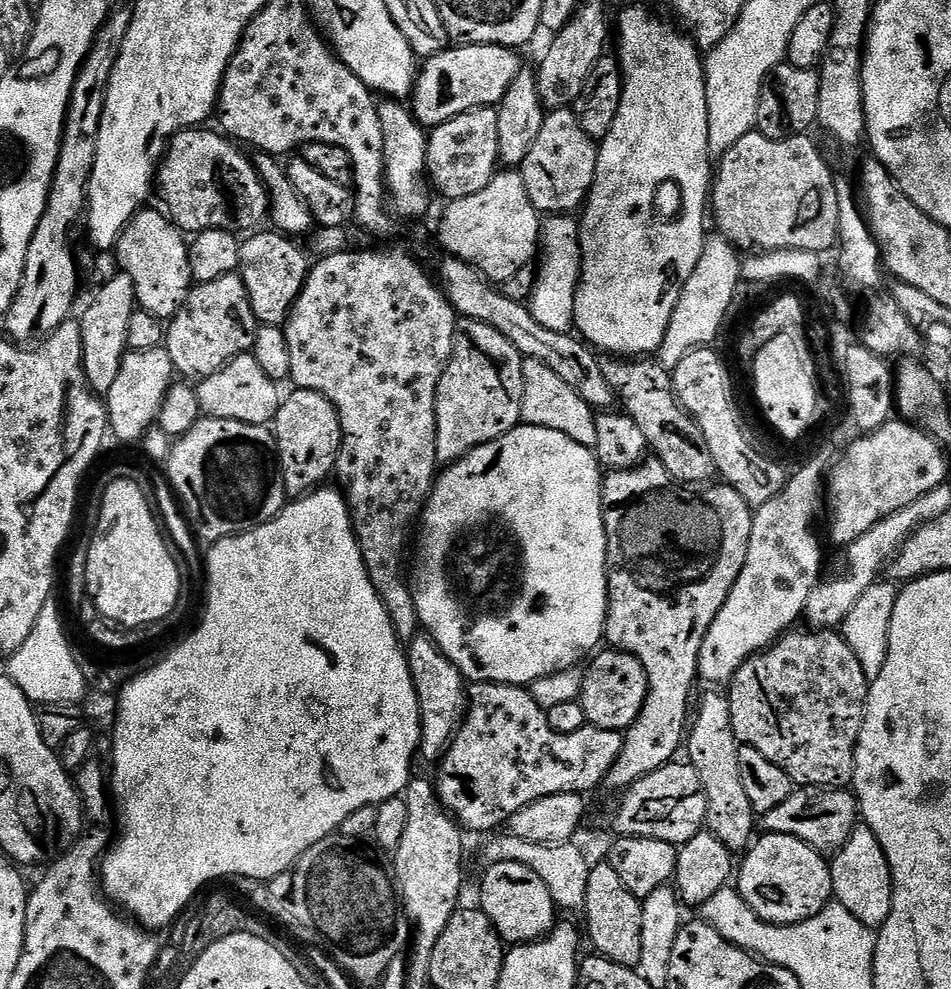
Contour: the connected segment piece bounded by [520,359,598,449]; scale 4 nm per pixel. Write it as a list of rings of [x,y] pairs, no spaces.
[[[524,359],[522,366],[522,378],[524,379],[524,393],[522,394],[521,421],[534,426],[542,426],[550,430],[558,430],[566,434],[566,438],[574,438],[582,446],[595,449],[598,430],[596,429],[596,416],[591,408],[550,366],[546,366],[537,359]]]

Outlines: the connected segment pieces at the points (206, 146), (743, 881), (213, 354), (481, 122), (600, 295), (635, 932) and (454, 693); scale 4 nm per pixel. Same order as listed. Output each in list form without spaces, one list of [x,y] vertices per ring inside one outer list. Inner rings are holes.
[[[189,129],[171,137],[166,155],[159,165],[158,196],[168,203],[167,215],[185,234],[199,234],[214,231],[216,228],[223,230],[241,228],[244,234],[248,234],[259,229],[263,225],[260,223],[269,219],[269,197],[253,161],[248,156],[244,157],[242,152],[244,150],[219,131],[216,131],[217,133],[200,131],[204,130]]]
[[[769,832],[761,835],[747,849],[744,858],[738,864],[740,897],[748,903],[750,910],[754,910],[756,916],[768,924],[801,924],[818,915],[833,899],[829,861],[798,838],[784,832]]]
[[[239,274],[223,276],[214,281],[197,283],[189,291],[188,300],[183,308],[172,317],[166,328],[166,351],[170,354],[170,362],[177,373],[180,372],[185,381],[199,382],[212,376],[216,366],[230,354],[236,355],[236,350],[250,346],[250,332],[256,332],[258,321],[250,306],[248,291],[243,278]]]
[[[472,110],[463,116],[455,116],[445,124],[437,124],[431,129],[428,138],[428,179],[431,187],[445,196],[445,201],[462,200],[486,190],[492,177],[497,175],[500,159],[500,143],[498,142],[498,111]]]
[[[626,9],[620,16],[620,74],[624,78],[622,102],[618,118],[611,132],[599,143],[596,157],[596,180],[592,183],[587,201],[579,217],[580,225],[580,285],[574,298],[575,331],[593,349],[612,358],[636,358],[632,356],[648,356],[659,353],[664,345],[668,327],[674,318],[684,287],[694,274],[694,266],[698,266],[698,258],[702,258],[706,231],[704,232],[704,215],[710,212],[710,193],[714,179],[714,157],[708,150],[708,111],[706,110],[706,64],[702,59],[701,49],[683,31],[675,32],[664,20],[655,20],[644,12]]]
[[[606,862],[593,863],[590,878],[586,882],[586,902],[582,909],[588,923],[588,936],[599,955],[615,964],[639,965],[642,958],[642,910],[644,905],[630,890],[626,890],[622,878],[618,878],[614,866]]]
[[[421,634],[407,645],[408,665],[414,678],[414,686],[420,703],[420,738],[421,741],[451,741],[456,729],[464,722],[464,714],[468,706],[466,681],[458,666],[442,654],[442,650],[432,641],[431,636]]]

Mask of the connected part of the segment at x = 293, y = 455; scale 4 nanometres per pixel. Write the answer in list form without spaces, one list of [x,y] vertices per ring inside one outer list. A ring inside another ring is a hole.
[[[301,388],[299,390],[292,390],[292,393],[287,393],[286,399],[281,403],[281,406],[278,411],[276,411],[276,418],[274,421],[274,431],[276,433],[276,452],[280,456],[280,473],[284,479],[284,490],[289,497],[299,498],[313,490],[319,489],[321,485],[325,483],[324,480],[327,476],[331,477],[333,475],[334,469],[336,467],[336,459],[338,454],[342,451],[342,445],[344,442],[344,435],[340,429],[340,419],[338,418],[338,410],[327,400],[322,394],[318,394],[314,390],[306,390]]]

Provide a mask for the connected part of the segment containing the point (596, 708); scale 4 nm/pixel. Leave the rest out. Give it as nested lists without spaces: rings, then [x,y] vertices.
[[[619,650],[604,651],[597,651],[587,665],[589,668],[583,669],[584,681],[580,687],[578,702],[584,711],[585,721],[591,727],[624,734],[628,728],[634,726],[644,709],[648,697],[646,670],[642,670],[642,662],[637,656]]]

